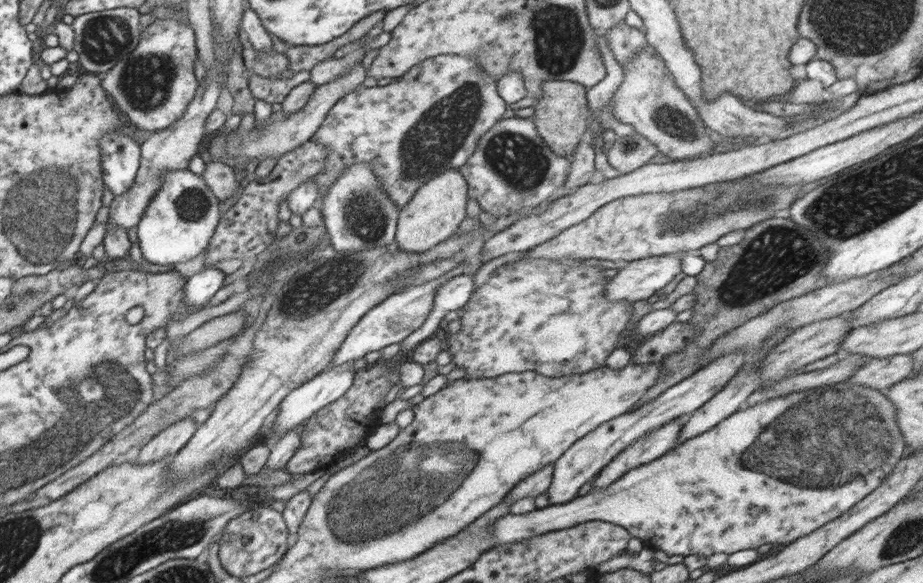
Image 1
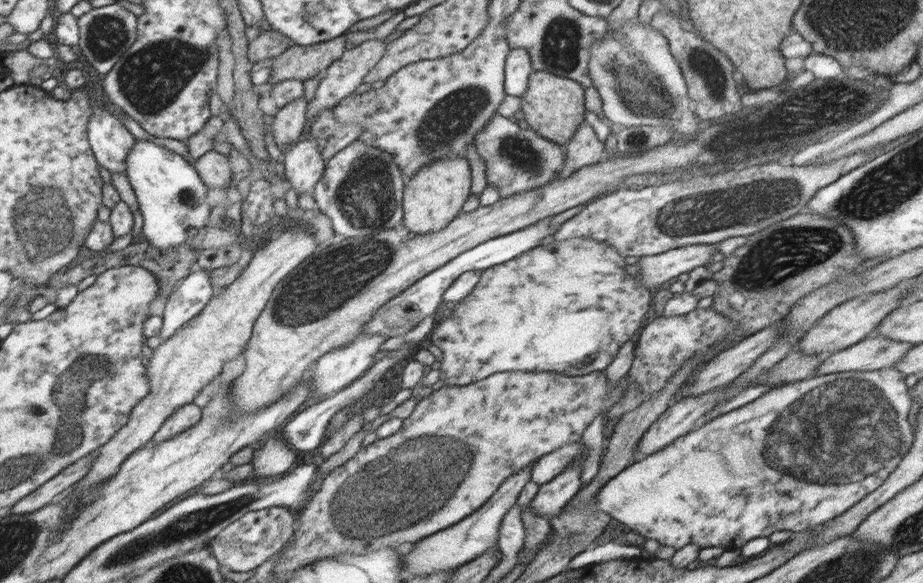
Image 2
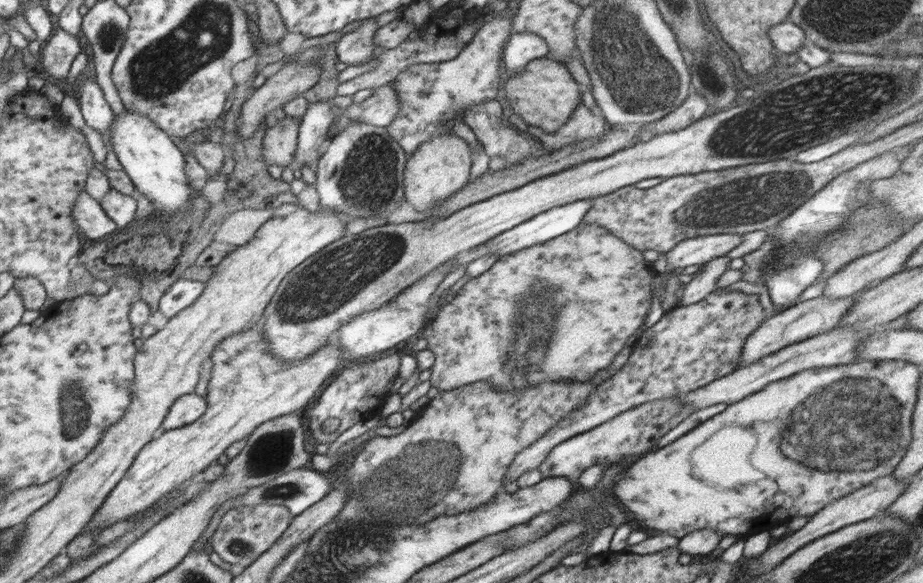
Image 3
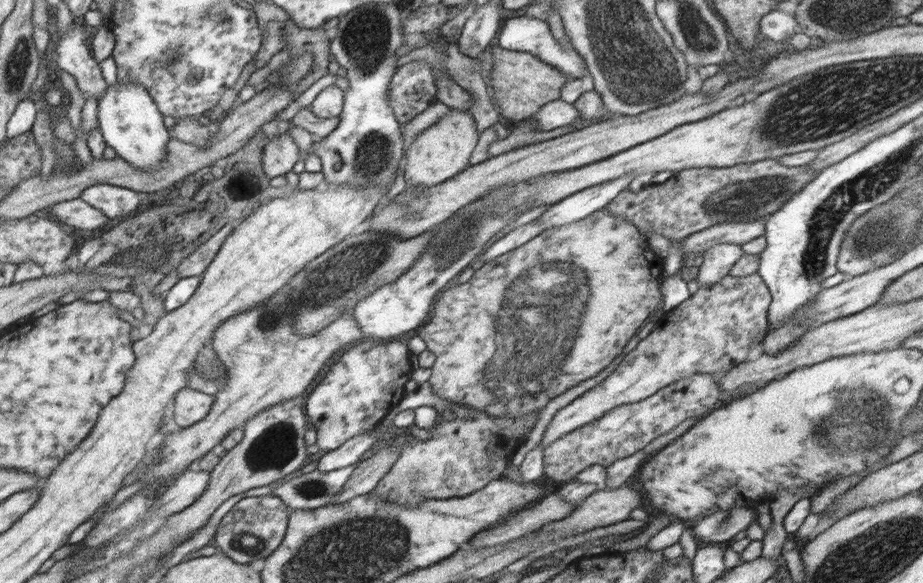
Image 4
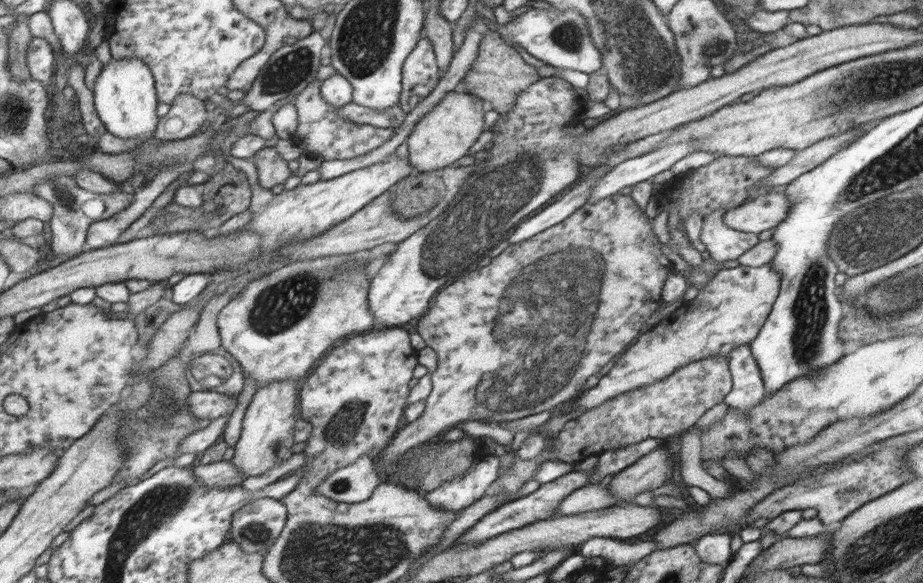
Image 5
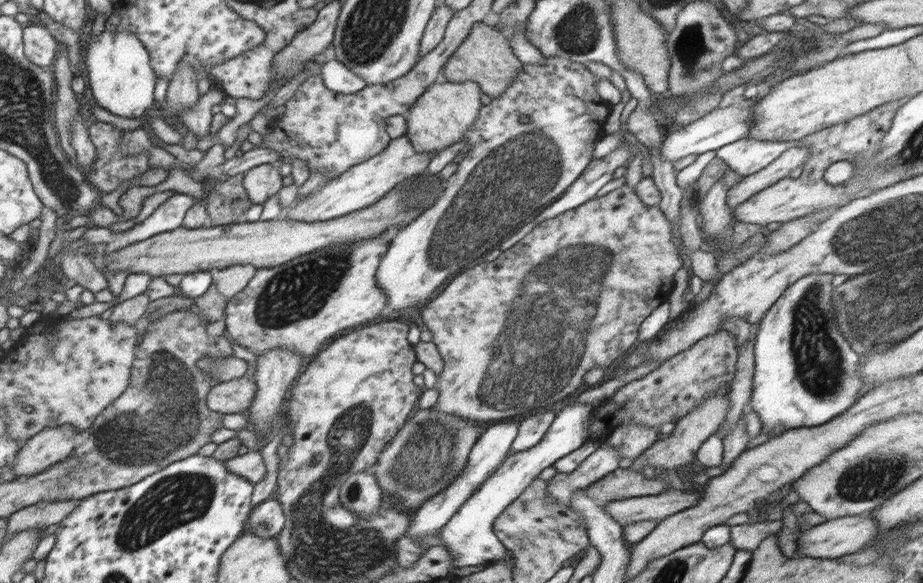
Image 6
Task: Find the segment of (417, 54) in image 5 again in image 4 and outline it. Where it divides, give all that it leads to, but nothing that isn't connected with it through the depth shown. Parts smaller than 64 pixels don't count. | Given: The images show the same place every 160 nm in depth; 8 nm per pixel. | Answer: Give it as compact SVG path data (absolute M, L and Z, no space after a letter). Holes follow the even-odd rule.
M415 61L397 68L387 99L400 125L424 112L436 99L435 72L426 61Z

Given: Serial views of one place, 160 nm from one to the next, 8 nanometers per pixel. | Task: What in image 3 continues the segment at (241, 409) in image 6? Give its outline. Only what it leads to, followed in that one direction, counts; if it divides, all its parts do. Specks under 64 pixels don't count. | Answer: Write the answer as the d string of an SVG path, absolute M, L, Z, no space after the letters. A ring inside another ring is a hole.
M192 392L181 396L177 403L173 405L169 417L165 420L165 429L170 431L178 429L196 422L206 412L208 406L206 398Z

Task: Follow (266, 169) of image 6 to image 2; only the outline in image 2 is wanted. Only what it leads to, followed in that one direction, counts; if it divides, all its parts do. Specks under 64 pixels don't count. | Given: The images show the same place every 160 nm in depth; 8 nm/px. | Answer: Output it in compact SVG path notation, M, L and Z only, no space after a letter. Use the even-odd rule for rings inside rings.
M305 97L290 101L274 113L274 123L270 127L274 141L281 149L285 144L296 142L304 130L307 120L307 101Z

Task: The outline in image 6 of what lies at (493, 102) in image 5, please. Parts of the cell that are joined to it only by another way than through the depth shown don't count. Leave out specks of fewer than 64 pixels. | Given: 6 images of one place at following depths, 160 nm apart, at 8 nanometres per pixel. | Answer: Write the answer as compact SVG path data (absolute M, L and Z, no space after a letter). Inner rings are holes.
M482 21L475 22L471 26L470 34L446 61L440 74L441 79L450 82L470 80L478 84L485 95L500 96L517 78L523 66L508 43L506 36L497 28L486 25Z

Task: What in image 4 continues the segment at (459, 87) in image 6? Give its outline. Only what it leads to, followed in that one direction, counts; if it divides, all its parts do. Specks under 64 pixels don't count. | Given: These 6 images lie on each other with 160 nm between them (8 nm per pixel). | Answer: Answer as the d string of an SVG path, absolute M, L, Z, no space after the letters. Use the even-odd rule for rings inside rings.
M451 108L451 111L441 116L436 124L422 131L405 151L403 172L407 186L436 186L466 170L470 166L470 156L476 148L478 137L479 134L471 111Z

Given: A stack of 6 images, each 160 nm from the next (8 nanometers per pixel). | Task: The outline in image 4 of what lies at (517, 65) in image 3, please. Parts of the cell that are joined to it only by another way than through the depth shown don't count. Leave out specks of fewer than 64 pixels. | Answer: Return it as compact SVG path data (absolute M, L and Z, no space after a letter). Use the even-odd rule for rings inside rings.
M521 16L503 22L497 42L500 48L530 53L541 62L544 62L544 64L556 68L568 78L576 79L582 75L584 70L588 70L588 67L586 67L586 63L584 63L584 59L580 57L579 52L570 45L570 39L568 39L568 41L565 46L564 43L560 45L560 43L552 37L547 21L532 18L531 16Z

